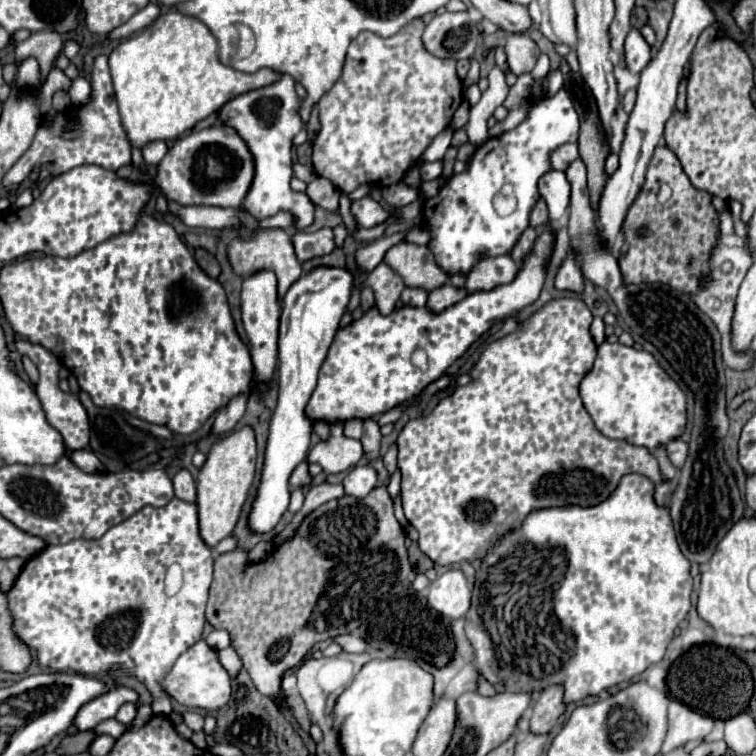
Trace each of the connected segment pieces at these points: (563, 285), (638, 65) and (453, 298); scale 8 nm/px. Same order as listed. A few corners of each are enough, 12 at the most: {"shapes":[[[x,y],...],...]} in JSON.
{"shapes":[[[567,254],[555,274],[555,288],[583,292],[583,270]],[[631,30],[625,38],[625,68],[641,72],[651,60],[651,48]],[[443,284],[429,292],[427,308],[441,312],[467,296],[465,288]]]}

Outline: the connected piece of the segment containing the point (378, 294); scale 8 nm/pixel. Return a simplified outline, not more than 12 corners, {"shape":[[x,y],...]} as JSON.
{"shape":[[385,262],[357,288],[373,288],[379,312],[395,308],[405,282]]}

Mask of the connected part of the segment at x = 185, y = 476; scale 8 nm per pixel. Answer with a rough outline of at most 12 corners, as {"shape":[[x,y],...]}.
{"shape":[[189,470],[173,476],[175,496],[195,502],[195,480]]}

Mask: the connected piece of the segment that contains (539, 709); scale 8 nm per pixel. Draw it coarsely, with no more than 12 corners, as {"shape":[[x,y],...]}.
{"shape":[[563,686],[545,688],[533,706],[531,732],[549,732],[565,712]]}

